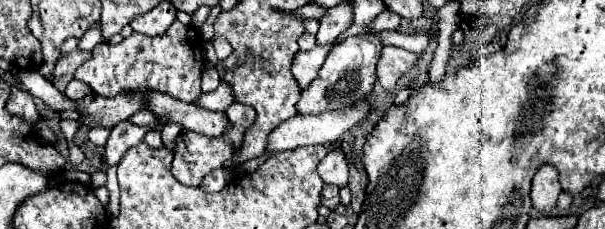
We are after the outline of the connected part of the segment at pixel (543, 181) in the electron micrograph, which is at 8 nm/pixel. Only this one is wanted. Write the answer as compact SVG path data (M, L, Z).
M548 164L540 166L532 180L532 206L540 212L550 212L556 206L560 192L562 188L558 182L558 172Z

